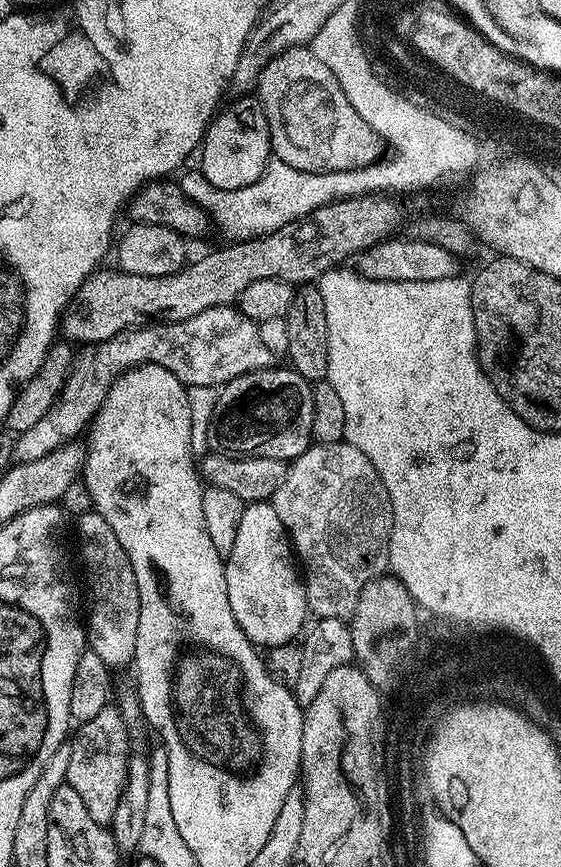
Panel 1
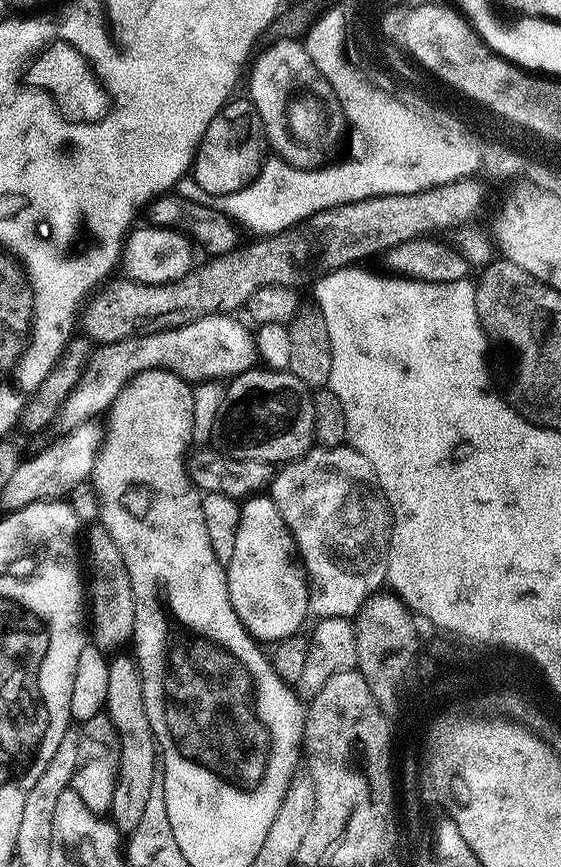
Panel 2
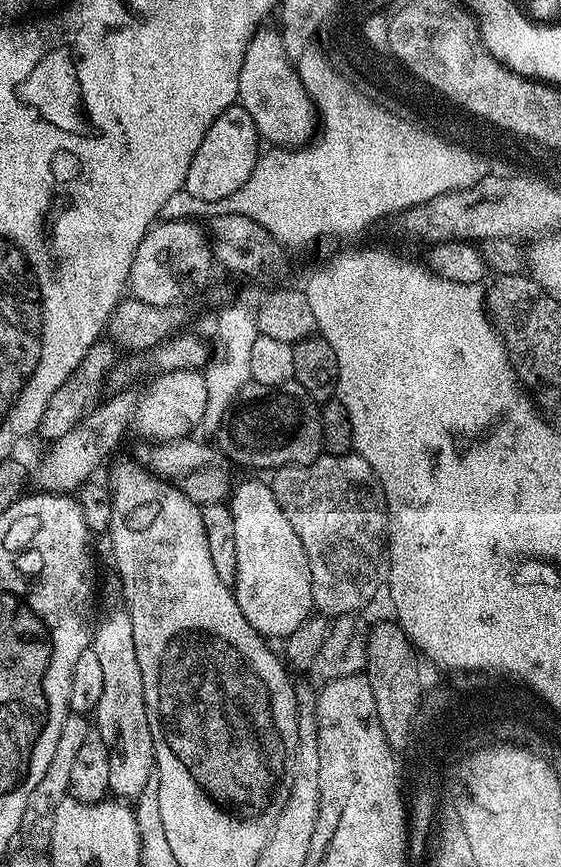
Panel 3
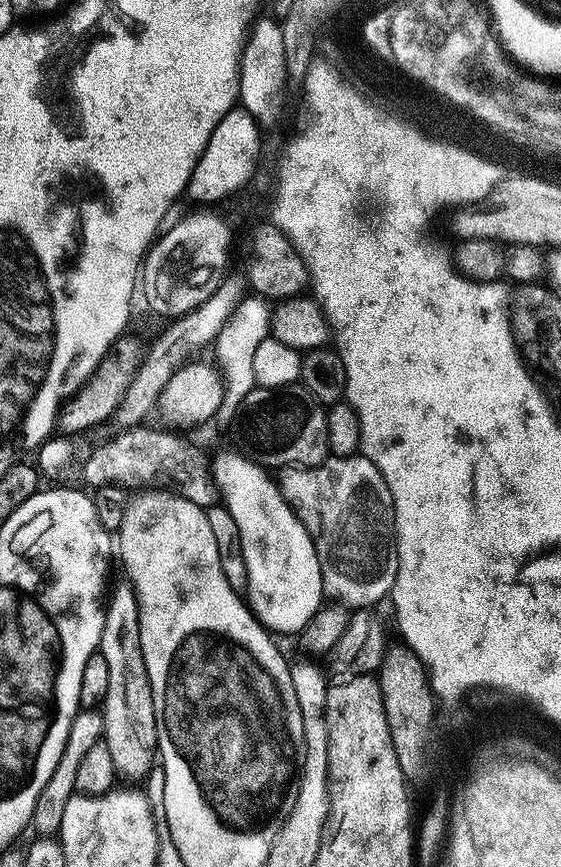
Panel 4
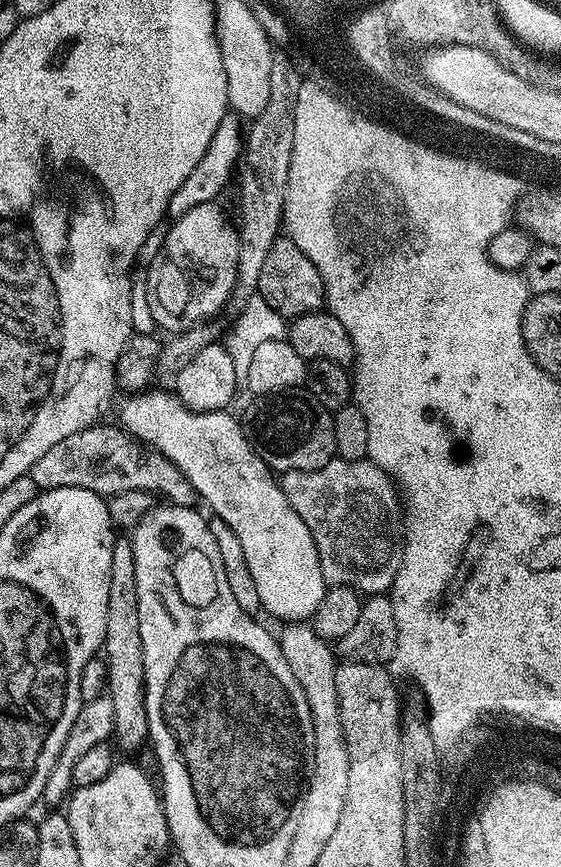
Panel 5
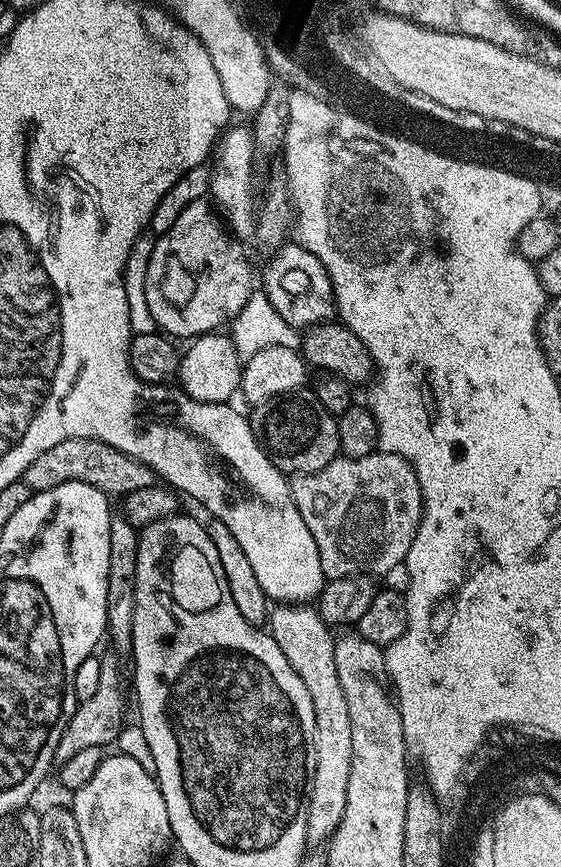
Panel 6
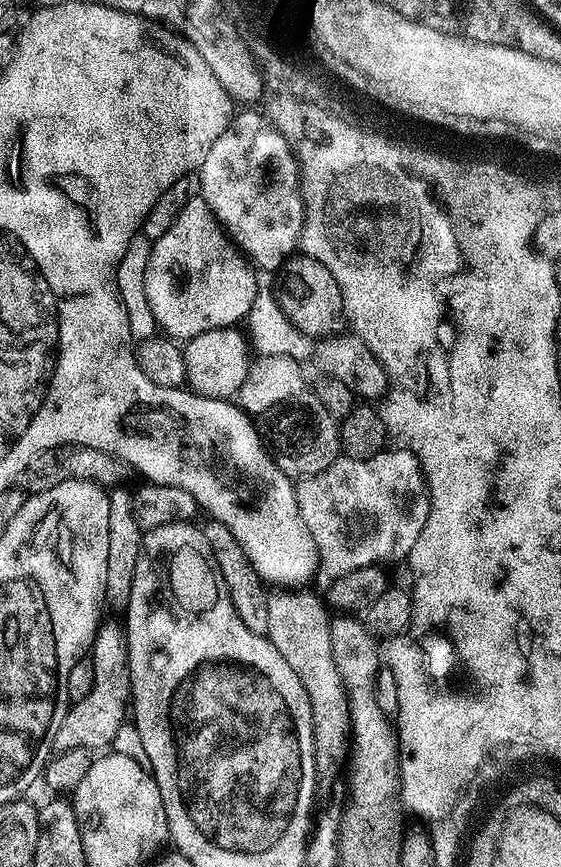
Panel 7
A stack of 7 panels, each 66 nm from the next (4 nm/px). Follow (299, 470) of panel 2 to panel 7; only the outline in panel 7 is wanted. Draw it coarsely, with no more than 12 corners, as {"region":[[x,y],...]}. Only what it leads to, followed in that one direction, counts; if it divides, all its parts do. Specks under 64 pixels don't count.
{"region":[[399,446],[295,485],[335,578],[403,561],[432,499]]}

